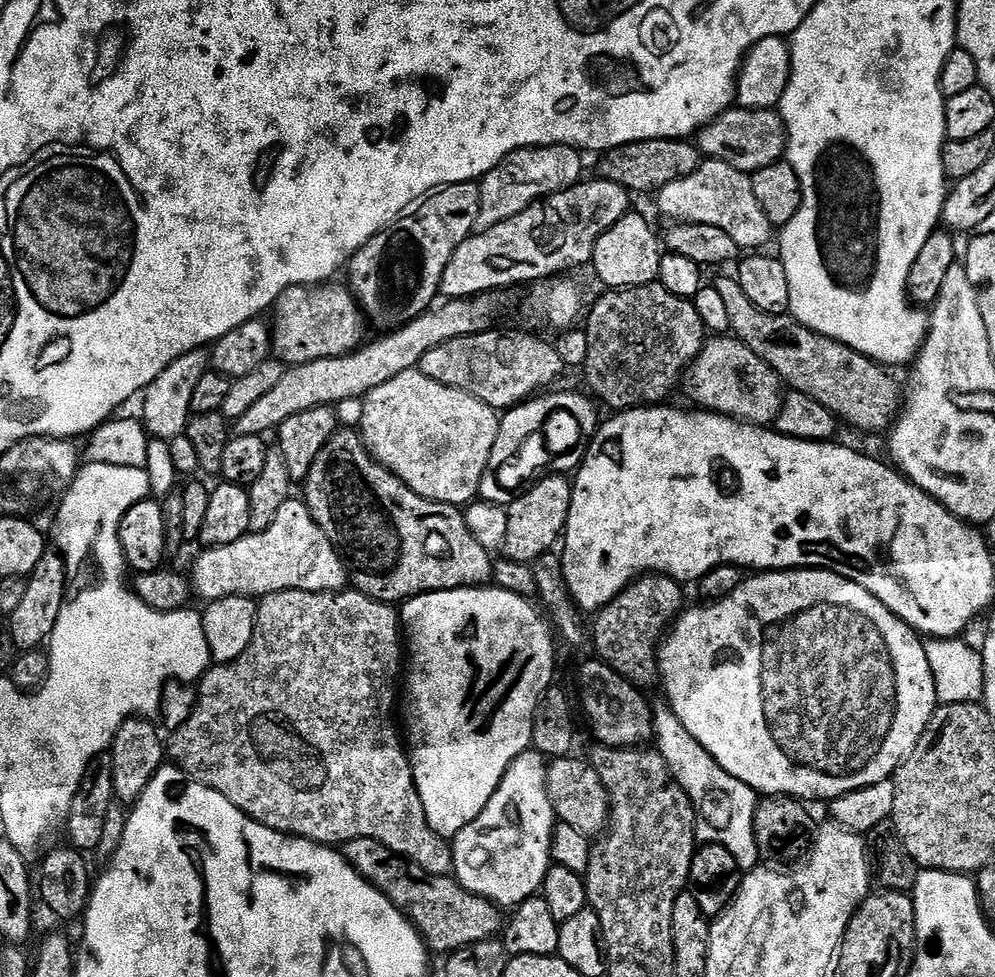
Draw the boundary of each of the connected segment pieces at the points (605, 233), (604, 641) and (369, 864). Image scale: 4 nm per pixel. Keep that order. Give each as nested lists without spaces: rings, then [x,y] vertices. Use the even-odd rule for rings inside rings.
[[[629,211],[613,228],[604,228],[592,247],[590,268],[596,271],[596,276],[608,290],[621,288],[637,288],[643,284],[657,283],[660,275],[660,258],[662,255],[661,237],[656,237],[654,229],[648,225],[648,220],[638,213]]]
[[[645,574],[623,588],[595,617],[594,646],[596,642],[599,659],[641,690],[648,690],[652,683],[657,683],[658,649],[676,617],[685,611],[684,592],[680,588],[683,588],[681,581],[671,576]]]
[[[374,838],[348,840],[342,851],[356,868],[356,873],[386,894],[386,898],[390,898],[390,902],[412,921],[433,953],[468,950],[471,944],[480,944],[501,931],[501,909],[478,894],[470,894],[470,890],[463,888],[451,875],[429,876],[411,860],[382,846],[382,842],[374,842]]]

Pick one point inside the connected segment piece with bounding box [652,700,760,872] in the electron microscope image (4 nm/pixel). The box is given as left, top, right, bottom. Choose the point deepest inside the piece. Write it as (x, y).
(726, 809)

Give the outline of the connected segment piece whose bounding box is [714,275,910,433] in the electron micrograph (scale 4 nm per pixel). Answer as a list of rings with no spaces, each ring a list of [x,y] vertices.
[[[731,275],[724,276],[715,281],[715,288],[726,302],[729,314],[729,326],[737,340],[741,340],[758,358],[762,358],[774,371],[778,373],[789,389],[800,391],[814,401],[818,401],[823,409],[831,411],[837,419],[850,424],[852,427],[864,432],[887,433],[894,425],[896,418],[902,410],[902,397],[906,390],[903,382],[909,381],[909,371],[903,365],[880,364],[876,360],[861,354],[848,344],[820,335],[806,326],[802,326],[791,315],[775,316],[769,312],[758,310],[750,298],[746,298],[746,290],[742,290],[739,280]]]

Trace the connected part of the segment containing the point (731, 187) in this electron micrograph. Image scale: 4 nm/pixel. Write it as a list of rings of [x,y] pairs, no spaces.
[[[705,159],[700,168],[694,170],[694,174],[670,182],[670,186],[660,189],[658,199],[660,212],[666,219],[677,225],[705,224],[718,227],[730,234],[742,250],[763,249],[760,247],[774,231],[774,225],[754,194],[752,176],[721,160]]]

